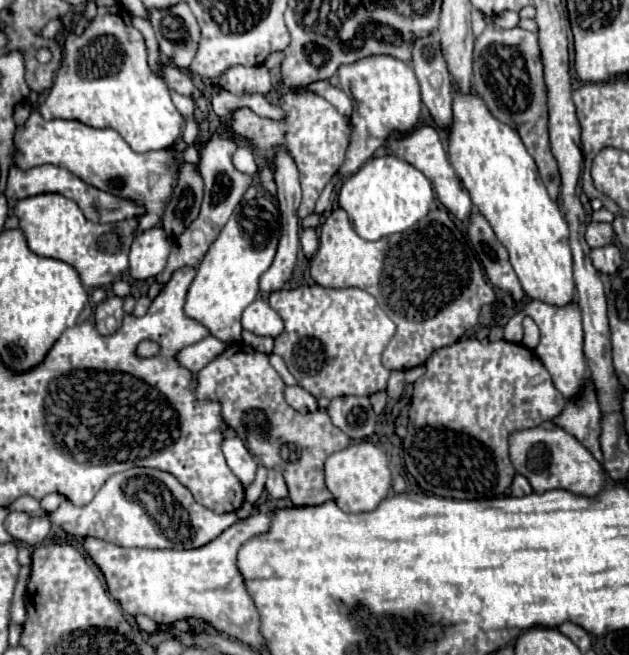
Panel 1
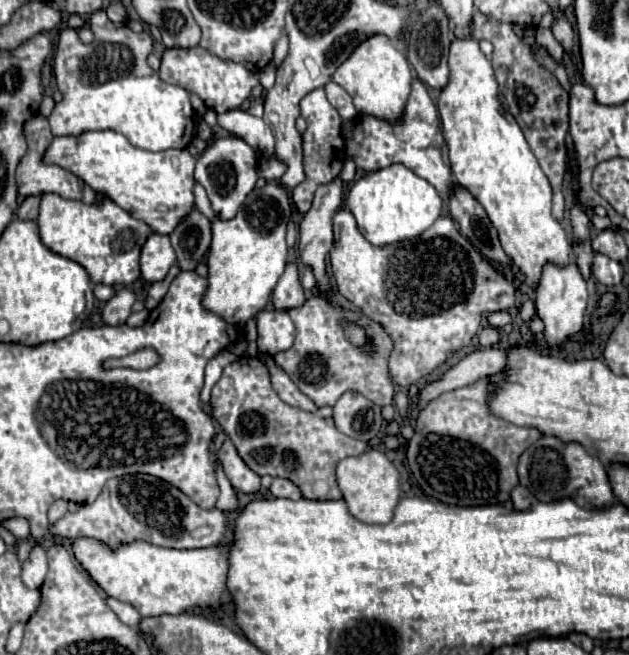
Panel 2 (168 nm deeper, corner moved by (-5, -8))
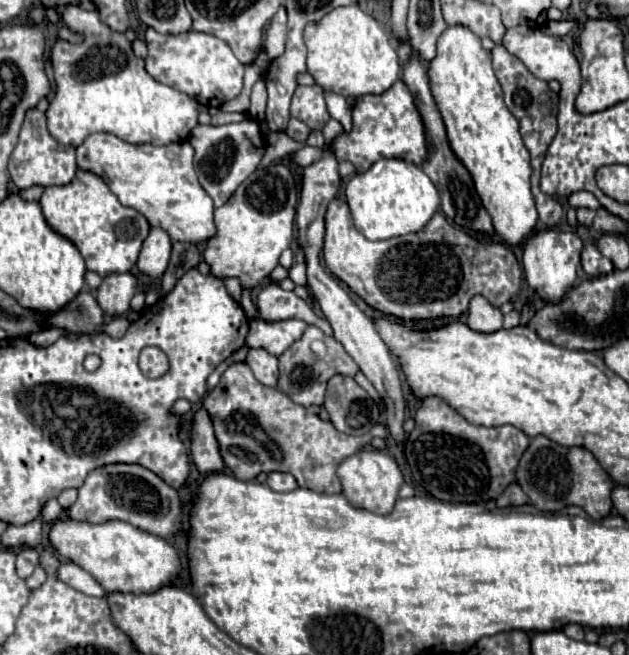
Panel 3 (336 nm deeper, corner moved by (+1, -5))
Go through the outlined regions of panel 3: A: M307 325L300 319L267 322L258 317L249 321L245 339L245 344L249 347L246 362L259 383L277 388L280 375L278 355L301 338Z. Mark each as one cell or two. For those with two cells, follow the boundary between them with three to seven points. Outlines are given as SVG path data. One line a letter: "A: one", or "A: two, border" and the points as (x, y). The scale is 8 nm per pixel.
A: two, border (249, 348), (264, 348), (277, 356)

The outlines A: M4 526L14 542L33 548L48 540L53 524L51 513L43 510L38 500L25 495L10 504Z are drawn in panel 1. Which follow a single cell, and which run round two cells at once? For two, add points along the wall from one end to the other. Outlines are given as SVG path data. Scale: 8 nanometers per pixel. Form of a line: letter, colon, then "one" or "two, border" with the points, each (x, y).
A: two, border (9, 511), (25, 511), (32, 515), (39, 515), (45, 512)

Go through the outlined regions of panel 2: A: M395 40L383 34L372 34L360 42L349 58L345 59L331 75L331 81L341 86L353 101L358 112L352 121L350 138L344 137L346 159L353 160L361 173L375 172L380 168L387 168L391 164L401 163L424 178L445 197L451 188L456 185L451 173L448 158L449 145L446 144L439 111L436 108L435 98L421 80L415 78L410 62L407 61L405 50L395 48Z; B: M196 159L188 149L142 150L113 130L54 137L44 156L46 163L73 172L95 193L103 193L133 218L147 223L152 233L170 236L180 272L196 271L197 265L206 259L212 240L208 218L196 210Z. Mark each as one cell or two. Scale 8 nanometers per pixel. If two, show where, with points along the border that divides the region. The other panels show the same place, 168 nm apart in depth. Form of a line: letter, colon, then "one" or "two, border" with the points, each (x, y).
A: two, border (415, 78), (411, 82), (402, 117), (397, 122), (381, 119), (374, 115), (358, 115)
B: two, border (195, 209), (180, 222), (167, 234)

